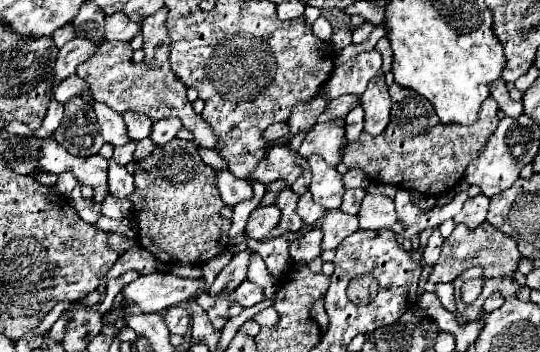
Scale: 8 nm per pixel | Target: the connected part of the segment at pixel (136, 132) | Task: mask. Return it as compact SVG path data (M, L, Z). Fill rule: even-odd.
M124 113L122 115L126 121L126 127L130 131L130 137L134 137L134 141L146 139L150 135L152 129L152 119L148 119L146 115L138 115L138 113Z

